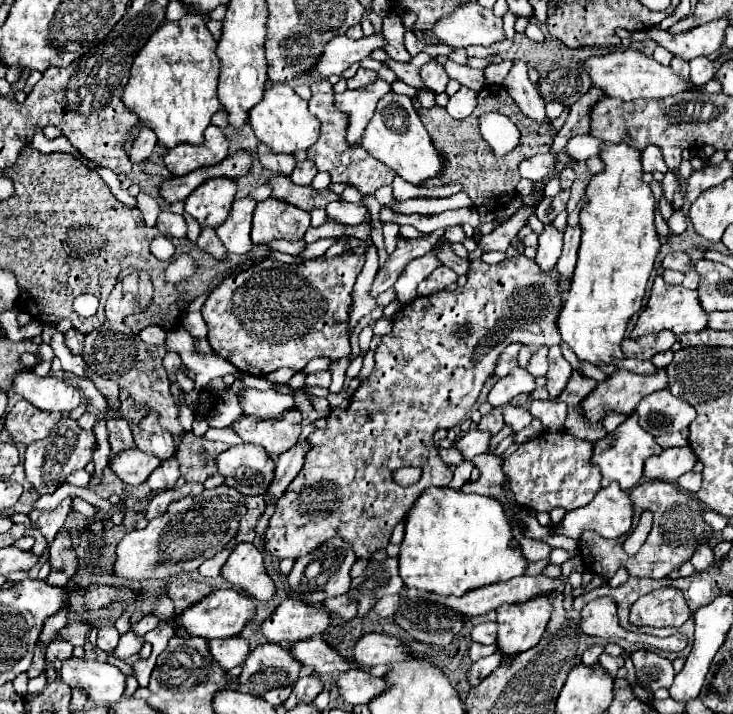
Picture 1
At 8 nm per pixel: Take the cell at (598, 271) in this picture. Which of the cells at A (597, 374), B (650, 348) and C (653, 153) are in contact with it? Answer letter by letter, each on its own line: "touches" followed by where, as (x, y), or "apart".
A: touches (590, 363)
B: touches (621, 348)
C: touches (641, 163)

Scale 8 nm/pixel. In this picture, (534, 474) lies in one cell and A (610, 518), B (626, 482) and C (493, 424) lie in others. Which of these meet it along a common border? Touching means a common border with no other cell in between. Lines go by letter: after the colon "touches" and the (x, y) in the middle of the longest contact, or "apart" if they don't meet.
A: touches (586, 504)
B: touches (596, 466)
C: apart

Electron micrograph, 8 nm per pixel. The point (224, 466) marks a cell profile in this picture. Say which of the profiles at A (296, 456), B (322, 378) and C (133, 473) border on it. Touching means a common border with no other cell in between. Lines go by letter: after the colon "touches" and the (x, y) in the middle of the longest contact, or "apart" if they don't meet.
A: touches (273, 479)
B: apart
C: apart

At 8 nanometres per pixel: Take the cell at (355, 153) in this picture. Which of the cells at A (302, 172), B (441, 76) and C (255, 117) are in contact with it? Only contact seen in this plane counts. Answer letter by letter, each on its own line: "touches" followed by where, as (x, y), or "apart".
A: touches (314, 163)
B: apart
C: touches (319, 124)

